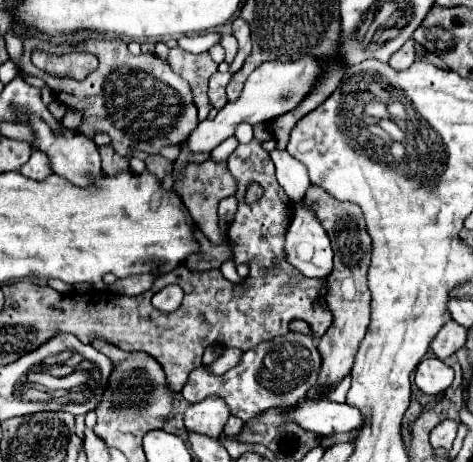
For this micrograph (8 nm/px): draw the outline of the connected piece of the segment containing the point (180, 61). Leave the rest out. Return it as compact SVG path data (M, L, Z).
M179 46L169 50L167 62L175 70L175 74L179 74L191 86L193 102L199 112L199 120L205 120L209 110L213 108L207 98L207 84L209 84L209 78L217 72L217 64L211 60L209 52L189 54L181 50Z

